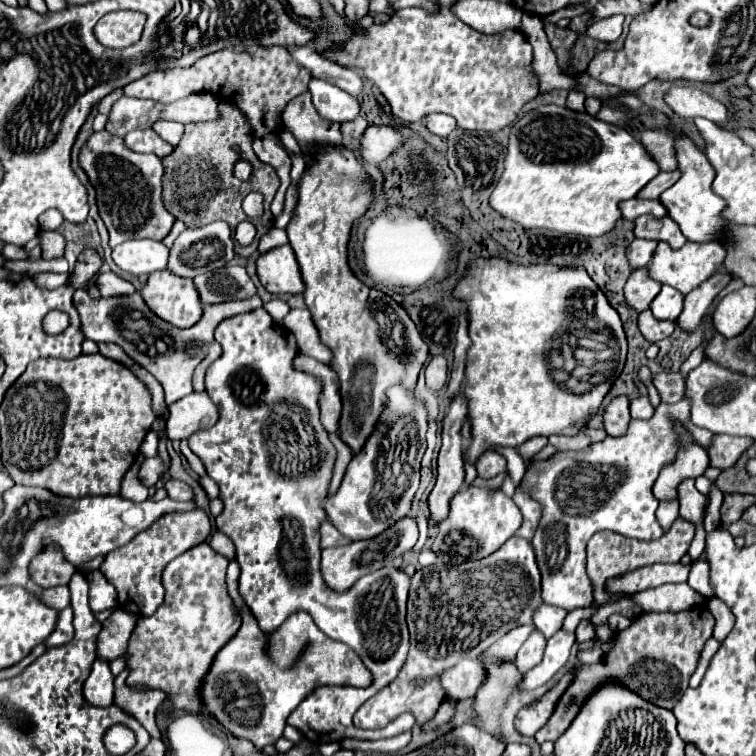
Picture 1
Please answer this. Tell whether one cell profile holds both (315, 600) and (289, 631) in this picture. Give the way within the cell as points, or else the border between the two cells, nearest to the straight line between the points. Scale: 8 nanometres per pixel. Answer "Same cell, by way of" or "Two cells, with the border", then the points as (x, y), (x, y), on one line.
Two cells, with the border (254, 615), (260, 628), (266, 634), (271, 634), (292, 614), (304, 611), (310, 614), (321, 631), (324, 631), (334, 640)

